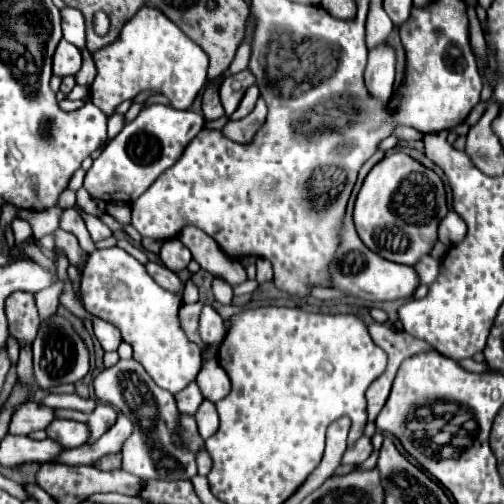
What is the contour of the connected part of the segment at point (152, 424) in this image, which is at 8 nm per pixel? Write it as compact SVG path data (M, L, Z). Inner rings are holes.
M132 358L120 360L116 366L100 372L94 380L94 392L96 392L98 400L120 408L120 412L126 414L130 418L130 422L134 424L132 436L122 446L122 468L126 472L130 472L138 478L158 478L158 480L192 480L196 476L196 468L198 468L196 452L188 450L188 446L184 444L184 438L180 436L180 412L176 408L174 396L168 394L166 390L160 390L136 360L132 360Z

